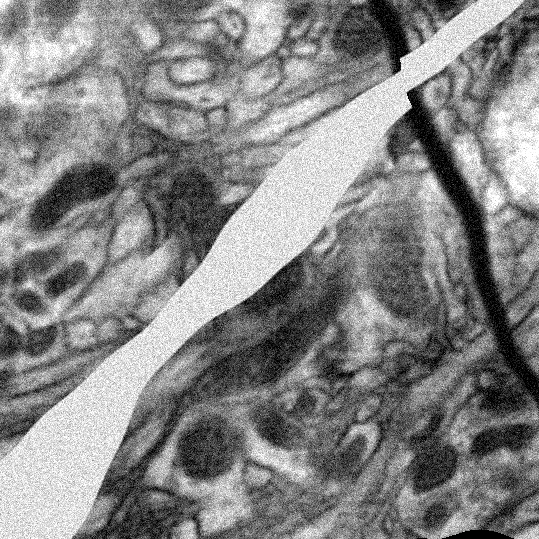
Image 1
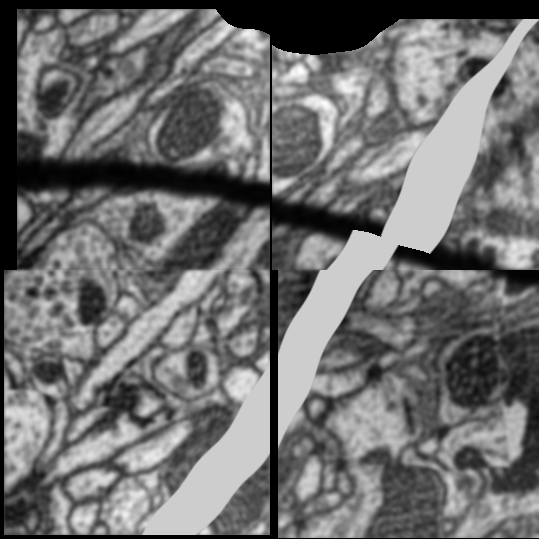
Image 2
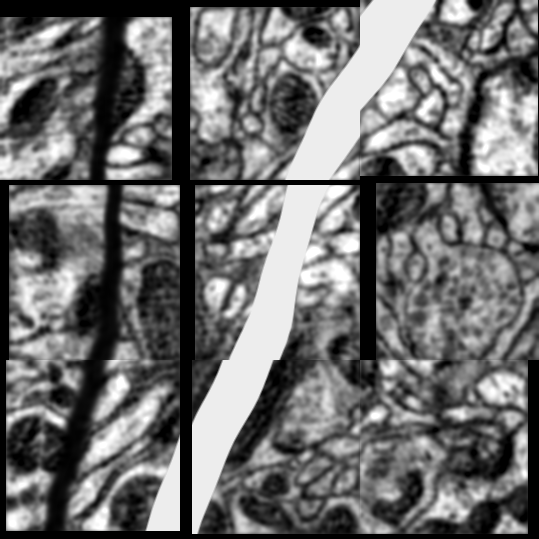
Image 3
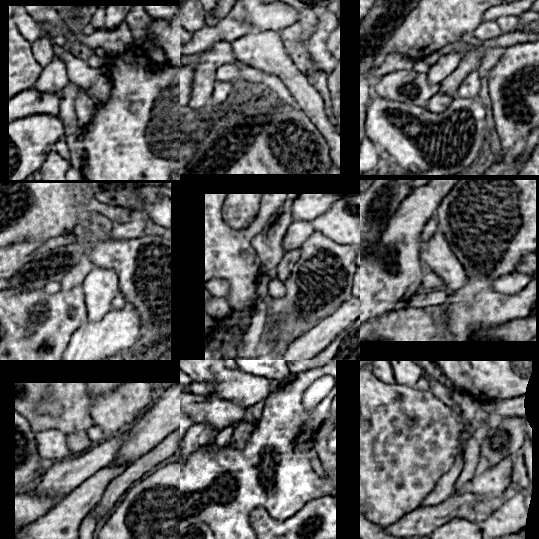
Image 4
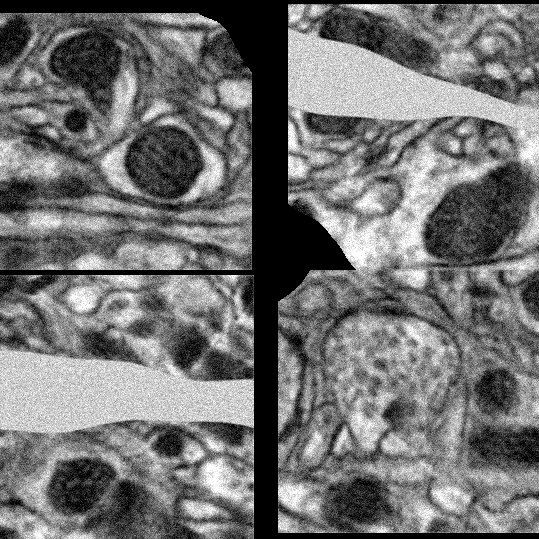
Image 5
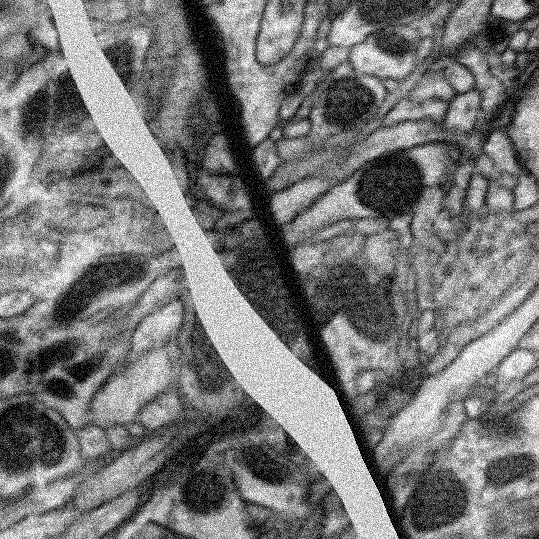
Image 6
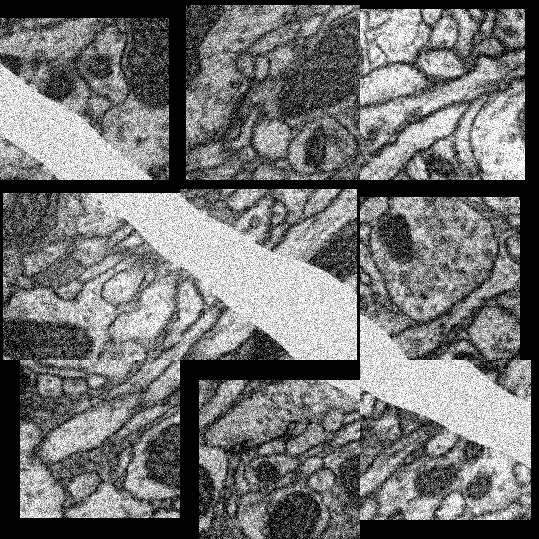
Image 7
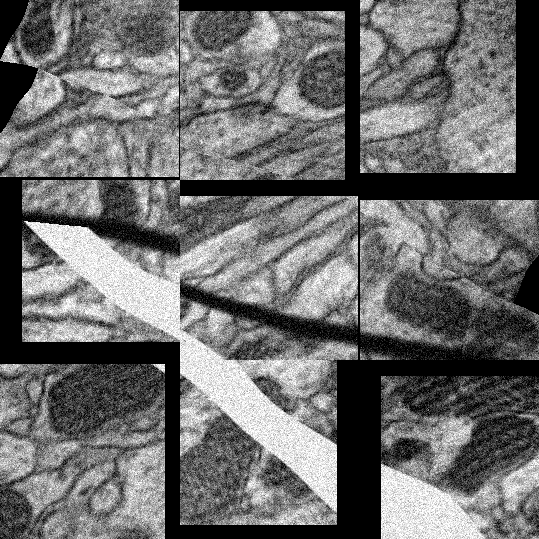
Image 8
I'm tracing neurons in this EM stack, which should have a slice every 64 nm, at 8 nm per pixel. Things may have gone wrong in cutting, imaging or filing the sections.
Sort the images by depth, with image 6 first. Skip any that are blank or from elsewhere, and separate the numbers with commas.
6, 1, 3, 4, 5, 2, 7, 8

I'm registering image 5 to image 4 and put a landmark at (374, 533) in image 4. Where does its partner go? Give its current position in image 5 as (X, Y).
(463, 337)

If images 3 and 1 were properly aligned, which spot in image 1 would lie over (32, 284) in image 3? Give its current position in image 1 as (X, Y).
(20, 171)

